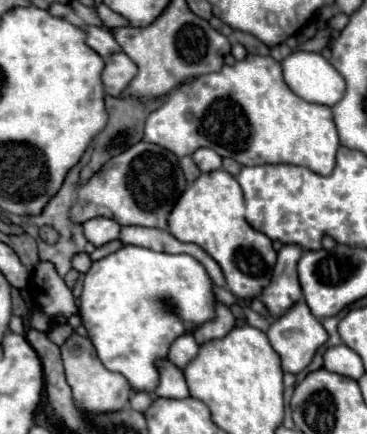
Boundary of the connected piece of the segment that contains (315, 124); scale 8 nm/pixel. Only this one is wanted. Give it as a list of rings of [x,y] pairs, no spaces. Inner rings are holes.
[[[246,54],[244,60],[228,66],[214,74],[204,74],[192,82],[186,82],[172,90],[162,106],[150,112],[146,118],[144,140],[154,142],[178,158],[194,154],[198,148],[212,148],[222,158],[234,158],[242,166],[258,166],[258,164],[296,164],[306,166],[316,174],[328,176],[334,168],[336,150],[340,146],[336,126],[332,120],[332,110],[322,104],[310,104],[298,98],[282,78],[282,66],[272,56]]]

